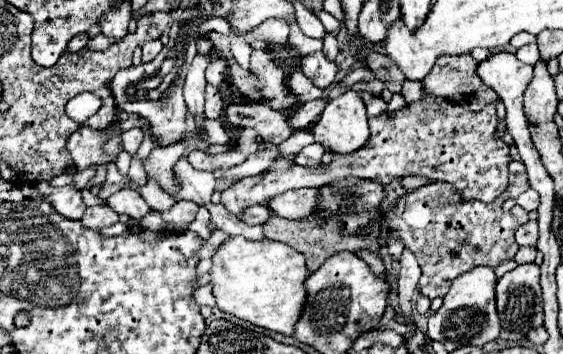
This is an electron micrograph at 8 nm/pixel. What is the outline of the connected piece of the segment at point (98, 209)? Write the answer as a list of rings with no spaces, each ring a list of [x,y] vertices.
[[[102,204],[102,206],[90,206],[86,210],[84,218],[82,218],[82,224],[88,226],[88,228],[92,228],[92,230],[102,230],[102,228],[112,226],[116,222],[118,222],[118,214],[110,206],[106,206],[106,204]]]

